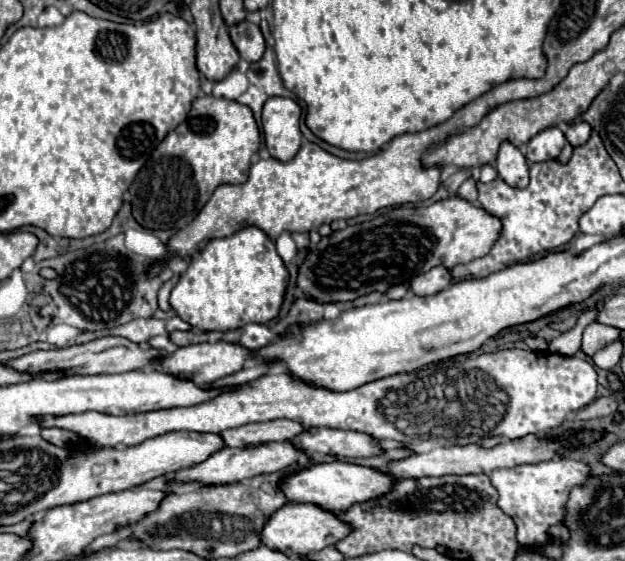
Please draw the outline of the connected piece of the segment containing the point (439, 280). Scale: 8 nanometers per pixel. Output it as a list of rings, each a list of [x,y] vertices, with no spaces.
[[[433,267],[431,271],[417,275],[411,283],[409,283],[409,291],[415,295],[435,295],[443,289],[447,289],[451,285],[451,269],[447,267]]]

